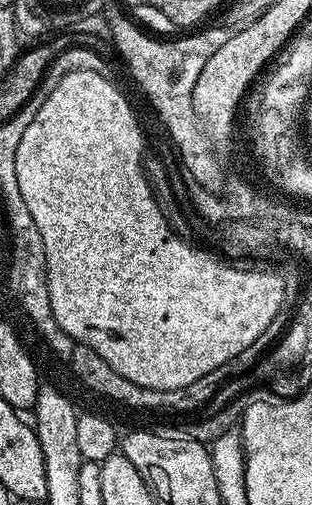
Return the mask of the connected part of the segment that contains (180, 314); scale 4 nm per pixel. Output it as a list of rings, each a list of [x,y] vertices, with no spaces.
[[[72,71],[72,75],[64,75],[64,79],[60,79],[60,83],[56,83],[56,87],[52,87],[52,95],[48,95],[48,99],[44,99],[44,107],[40,107],[40,111],[36,111],[36,119],[32,119],[32,124],[31,124],[31,125],[29,125],[29,126],[28,126],[28,128],[27,128],[27,129],[25,129],[25,131],[24,131],[24,135],[23,135],[23,137],[22,137],[22,138],[21,138],[21,139],[20,139],[20,147],[16,147],[16,180],[17,180],[17,182],[19,182],[19,183],[20,183],[20,195],[22,195],[22,196],[23,196],[23,197],[24,197],[24,203],[25,203],[25,204],[26,204],[26,206],[27,206],[27,207],[28,207],[28,211],[30,211],[30,212],[31,212],[31,213],[32,213],[32,219],[33,219],[33,220],[34,220],[34,222],[36,222],[36,228],[37,228],[37,230],[39,230],[39,231],[40,231],[40,239],[44,239],[44,255],[45,255],[45,256],[46,256],[46,278],[47,278],[47,279],[48,279],[48,299],[49,299],[49,300],[50,300],[50,306],[51,306],[51,307],[52,307],[52,315],[56,315],[56,324],[58,324],[58,326],[60,326],[60,327],[61,327],[61,328],[62,328],[62,329],[63,329],[63,330],[64,330],[64,331],[65,331],[65,333],[66,333],[66,334],[68,334],[68,335],[69,335],[69,337],[70,337],[70,338],[72,338],[72,339],[73,339],[73,341],[74,341],[74,342],[75,342],[75,343],[77,343],[77,344],[79,344],[79,345],[87,345],[87,346],[88,346],[88,347],[92,347],[92,351],[96,351],[96,355],[100,355],[100,359],[104,359],[104,363],[108,363],[108,367],[112,367],[112,371],[117,371],[117,373],[119,373],[119,375],[124,375],[124,379],[129,379],[129,381],[131,381],[131,382],[132,382],[132,383],[136,383],[136,384],[137,384],[137,385],[139,385],[139,386],[140,386],[140,387],[148,387],[148,388],[149,388],[149,389],[155,389],[155,390],[156,390],[156,391],[172,391],[172,390],[173,390],[173,389],[187,389],[187,388],[188,388],[188,387],[189,387],[189,385],[190,385],[190,384],[192,384],[192,383],[196,383],[196,381],[197,381],[197,380],[198,380],[198,379],[202,379],[202,378],[204,378],[204,375],[208,375],[208,373],[209,373],[209,372],[210,372],[210,371],[213,371],[213,370],[215,370],[215,369],[216,369],[216,367],[221,367],[221,366],[223,366],[223,365],[224,365],[224,363],[226,363],[226,362],[227,362],[227,361],[228,361],[228,360],[230,360],[230,359],[235,359],[235,358],[236,358],[236,355],[238,355],[238,354],[240,354],[240,351],[244,351],[244,349],[245,349],[245,348],[246,348],[246,347],[250,347],[250,346],[251,346],[251,345],[252,345],[252,343],[253,343],[253,342],[255,342],[255,340],[256,340],[256,339],[257,339],[257,338],[259,338],[259,336],[260,336],[260,333],[261,333],[261,332],[262,332],[262,331],[264,331],[264,329],[265,329],[265,328],[266,328],[266,327],[268,327],[268,325],[269,325],[269,324],[270,324],[270,323],[272,323],[272,321],[273,321],[273,320],[274,320],[274,319],[276,319],[276,318],[277,318],[277,317],[279,317],[279,316],[280,316],[280,314],[281,314],[281,313],[282,313],[282,312],[283,312],[283,310],[282,310],[282,309],[281,309],[281,308],[280,308],[280,307],[279,307],[279,306],[278,306],[278,302],[279,302],[279,301],[280,301],[280,300],[281,300],[281,295],[282,295],[282,286],[281,286],[281,282],[280,282],[280,281],[278,281],[278,278],[279,278],[279,277],[280,277],[280,276],[281,276],[281,275],[282,275],[282,273],[280,273],[280,274],[279,274],[279,275],[278,275],[278,276],[277,276],[277,277],[270,277],[270,276],[265,276],[265,275],[263,275],[263,274],[249,274],[249,273],[235,273],[235,271],[233,271],[233,270],[232,270],[232,269],[225,269],[225,268],[224,268],[224,267],[223,267],[223,265],[218,265],[218,263],[217,263],[217,261],[213,261],[213,260],[211,260],[211,252],[210,252],[210,251],[209,251],[209,250],[207,250],[207,249],[206,249],[206,248],[203,248],[203,247],[199,247],[199,246],[198,246],[198,245],[197,245],[197,244],[190,244],[190,243],[189,243],[189,242],[187,242],[187,241],[186,241],[186,240],[185,240],[185,238],[184,238],[184,237],[181,237],[181,236],[178,236],[178,235],[176,235],[176,234],[173,234],[173,233],[167,233],[167,224],[168,224],[168,222],[164,222],[164,221],[163,221],[163,218],[164,218],[164,217],[163,217],[163,216],[161,216],[161,215],[160,215],[160,214],[158,214],[158,209],[156,209],[156,208],[155,208],[155,206],[154,206],[154,201],[151,201],[151,200],[150,200],[150,194],[149,194],[149,193],[151,193],[151,191],[149,191],[149,190],[148,190],[148,188],[147,188],[147,187],[146,187],[146,184],[147,184],[147,182],[145,182],[145,181],[142,181],[142,176],[141,176],[141,174],[140,174],[140,173],[138,173],[138,159],[139,159],[139,152],[140,152],[140,150],[142,150],[142,149],[143,149],[143,146],[144,146],[144,140],[142,140],[142,129],[141,129],[141,127],[140,127],[140,126],[138,126],[138,117],[137,117],[137,115],[136,115],[136,114],[134,114],[134,109],[133,109],[133,107],[132,107],[132,106],[130,106],[130,105],[129,105],[129,103],[128,103],[128,102],[126,102],[126,97],[125,97],[125,95],[124,95],[124,94],[122,94],[122,93],[121,93],[121,91],[120,91],[120,90],[118,90],[118,89],[117,89],[117,87],[116,87],[116,86],[114,86],[114,85],[113,85],[113,83],[112,83],[112,82],[110,82],[110,81],[109,81],[109,79],[108,79],[108,78],[109,78],[109,76],[107,76],[107,74],[106,74],[106,73],[97,73],[97,72],[96,72],[96,71]]]

